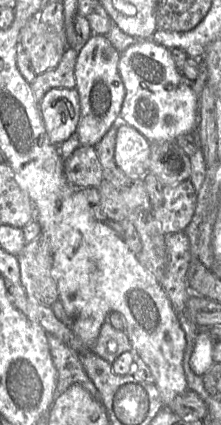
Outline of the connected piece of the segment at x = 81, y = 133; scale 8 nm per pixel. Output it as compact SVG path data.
M92 34L78 54L75 65L75 88L80 100L77 134L83 146L96 146L109 129L119 122L125 98L125 86L118 70L120 55L107 37L101 34Z

